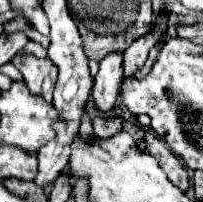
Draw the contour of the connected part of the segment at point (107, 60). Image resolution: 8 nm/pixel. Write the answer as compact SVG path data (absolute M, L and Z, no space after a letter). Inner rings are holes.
M112 50L108 56L104 56L100 62L100 70L94 78L94 104L102 112L110 110L116 102L120 82L124 76L122 54L124 50Z

